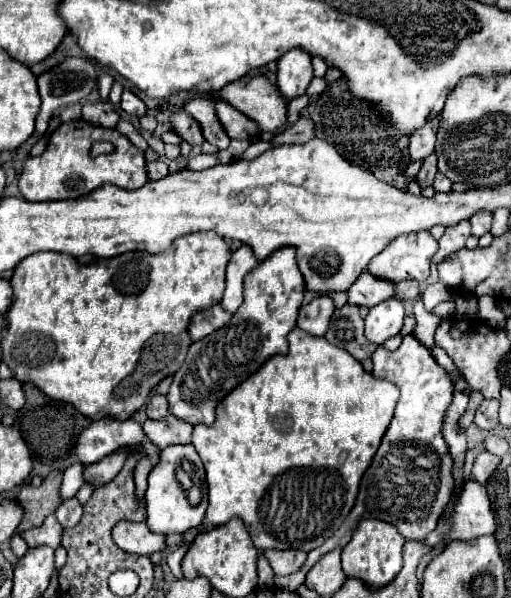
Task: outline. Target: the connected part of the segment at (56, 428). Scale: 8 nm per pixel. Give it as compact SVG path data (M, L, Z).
M30 383L22 385L22 389L26 395L26 403L22 409L18 409L16 421L20 425L20 433L22 433L24 441L30 447L30 453L34 459L34 471L40 475L48 475L52 469L66 469L66 467L78 463L76 455L72 451L74 441L76 441L78 433L90 423L90 419L84 417L80 411L76 411L72 405L46 397L38 387L34 387Z

